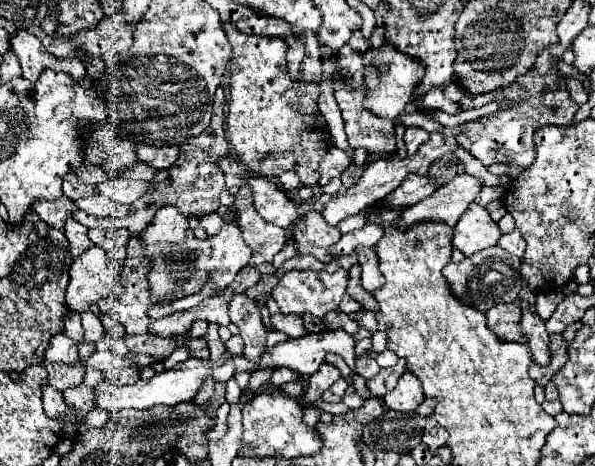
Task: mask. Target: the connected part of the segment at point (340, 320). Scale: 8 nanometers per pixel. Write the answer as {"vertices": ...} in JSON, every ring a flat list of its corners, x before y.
{"vertices":[[340,310,329,312,323,321,326,328,331,330,338,330,338,328,342,328,342,330,346,330,348,334,356,334,356,332,360,330,358,322,354,322,352,318,348,318,348,316,346,316,344,312,340,312]]}

